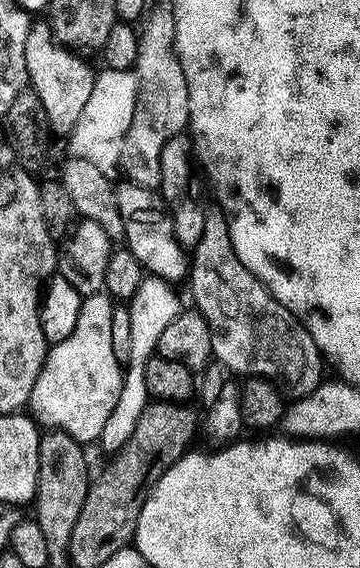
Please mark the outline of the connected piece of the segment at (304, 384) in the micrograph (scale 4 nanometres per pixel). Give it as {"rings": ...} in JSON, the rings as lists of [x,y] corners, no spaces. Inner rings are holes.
{"rings":[[[214,203],[207,208],[204,219],[204,235],[200,235],[200,243],[192,250],[192,264],[188,269],[188,286],[194,292],[193,308],[202,314],[212,333],[213,360],[222,361],[226,369],[239,369],[243,378],[265,377],[267,381],[277,385],[287,398],[297,399],[312,395],[316,387],[322,384],[324,374],[322,352],[316,347],[312,335],[298,318],[293,317],[284,306],[240,263],[240,255],[236,255],[236,247],[232,247],[232,231],[228,227],[226,212],[221,205]]]}

